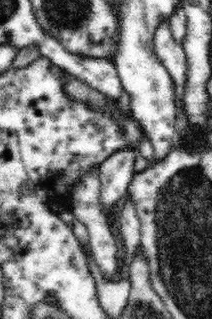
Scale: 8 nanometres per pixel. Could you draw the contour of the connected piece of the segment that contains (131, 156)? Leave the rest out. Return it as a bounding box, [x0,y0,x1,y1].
[100,148,137,213]

